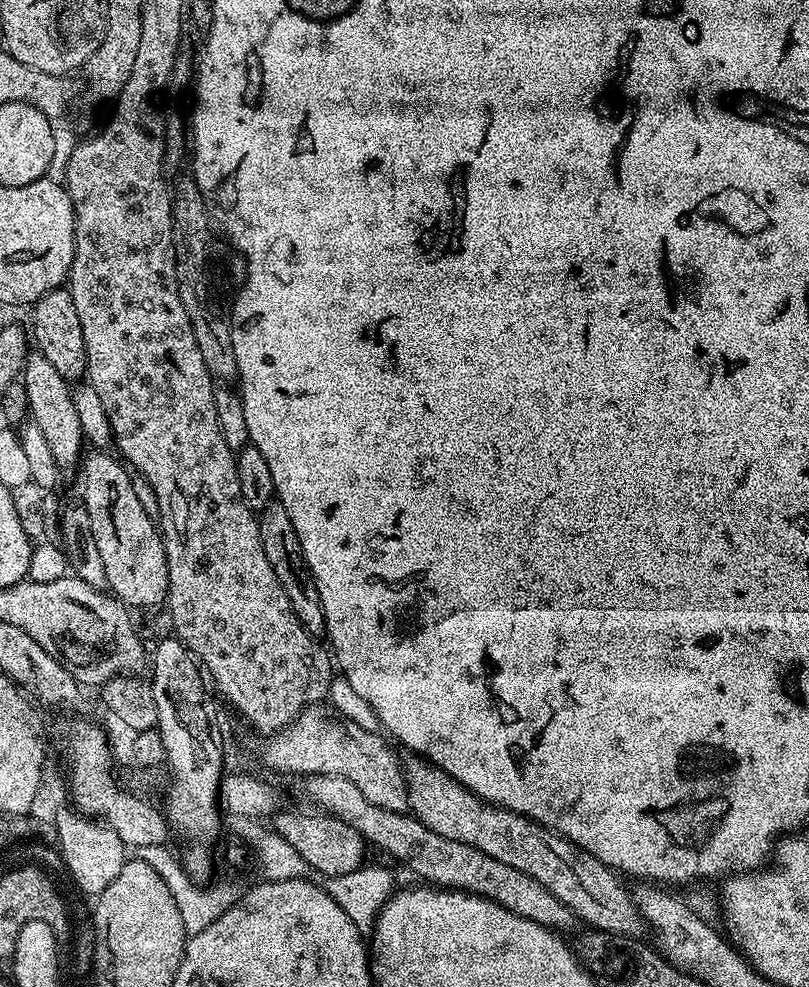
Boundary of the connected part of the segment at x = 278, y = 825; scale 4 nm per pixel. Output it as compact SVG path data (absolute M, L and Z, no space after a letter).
M277 811L273 815L270 828L282 838L286 838L286 841L298 850L299 857L308 864L309 869L313 873L321 872L321 877L348 874L362 867L366 860L364 859L364 848L366 849L364 836L358 834L354 826L346 826L346 822L342 822L337 816L313 813Z

